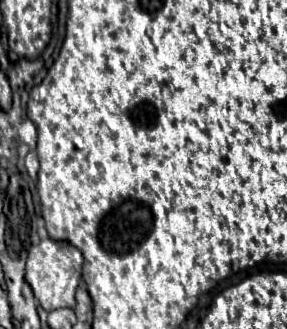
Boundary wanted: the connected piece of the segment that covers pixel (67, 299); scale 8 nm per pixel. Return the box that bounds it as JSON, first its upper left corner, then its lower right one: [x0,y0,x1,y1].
[25,238,83,312]

